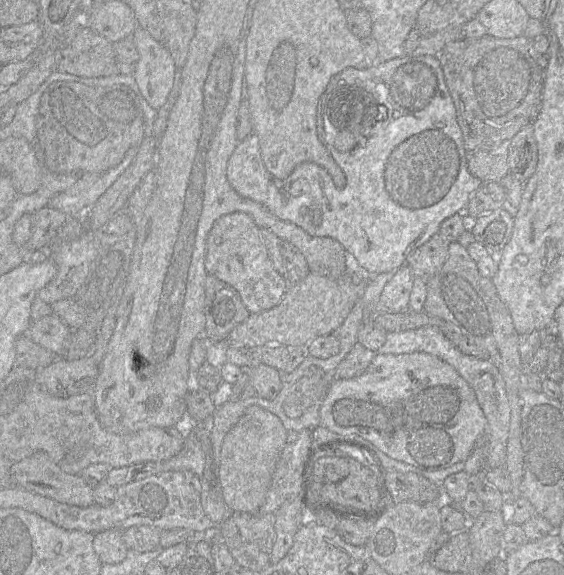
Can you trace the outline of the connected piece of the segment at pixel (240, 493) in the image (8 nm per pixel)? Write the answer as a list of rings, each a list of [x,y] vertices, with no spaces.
[[[257,405],[248,407],[228,431],[221,446],[217,476],[224,503],[229,511],[259,513],[259,508],[270,486],[278,456],[287,443],[286,436],[287,430],[280,419]]]

